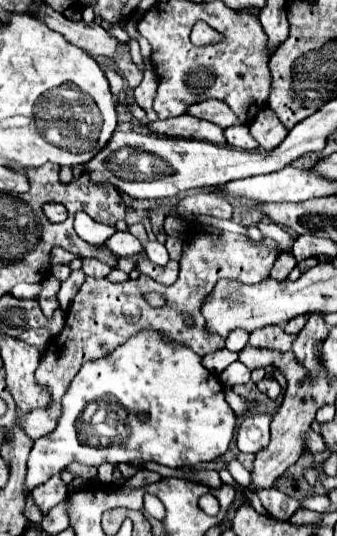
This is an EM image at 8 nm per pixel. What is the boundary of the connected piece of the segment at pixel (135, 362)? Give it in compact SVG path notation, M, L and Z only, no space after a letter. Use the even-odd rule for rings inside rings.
M141 330L111 354L83 364L79 374L69 384L63 396L63 412L57 428L35 440L29 454L23 494L47 482L53 474L67 468L73 460L87 466L101 466L103 462L157 462L169 468L197 466L211 462L227 452L235 434L235 414L223 398L223 386L217 374L201 364L201 356L183 344L175 344L165 332Z

